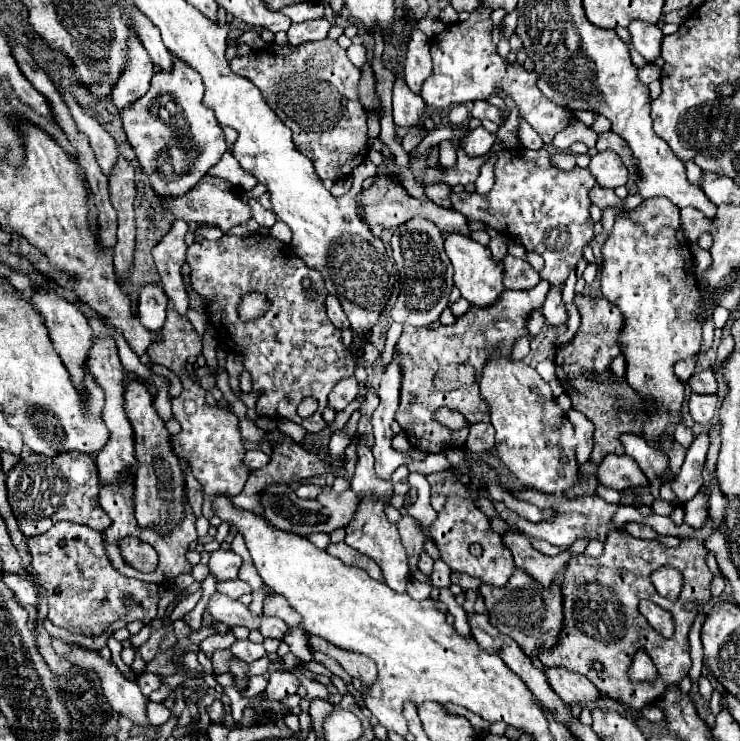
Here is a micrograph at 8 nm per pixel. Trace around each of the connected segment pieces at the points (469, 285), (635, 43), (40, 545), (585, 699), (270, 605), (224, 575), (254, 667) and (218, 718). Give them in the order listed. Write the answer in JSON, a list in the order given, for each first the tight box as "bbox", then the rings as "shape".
[{"bbox":[444,234,504,306],"shape":[[[444,234],[444,248],[454,268],[454,286],[462,292],[462,296],[476,306],[494,304],[494,300],[498,300],[500,292],[504,290],[504,286],[502,286],[502,264],[498,264],[492,258],[490,248],[460,234]]]},{"bbox":[628,20,662,62],"shape":[[[634,20],[634,24],[628,26],[630,30],[630,46],[640,52],[648,62],[654,62],[660,56],[660,44],[662,44],[662,30],[656,24],[646,24],[642,20]]]},{"bbox":[30,522,158,636],"shape":[[[64,522],[54,524],[50,532],[44,532],[42,536],[30,538],[30,550],[32,550],[32,568],[38,584],[46,590],[46,602],[48,602],[48,620],[54,626],[60,626],[68,632],[82,634],[82,636],[100,636],[112,622],[124,620],[124,622],[134,622],[140,620],[148,624],[158,610],[158,586],[150,582],[142,582],[136,578],[126,578],[122,576],[106,556],[106,546],[104,546],[104,536],[102,532],[94,532],[92,528],[86,528],[82,524],[74,522]]]},{"bbox":[546,668,600,704],"shape":[[[546,668],[546,676],[566,704],[596,704],[600,700],[600,692],[590,680],[586,680],[586,676],[566,672],[564,668]]]},{"bbox":[264,594,300,626],"shape":[[[272,594],[272,596],[268,596],[268,598],[264,600],[264,614],[266,614],[266,616],[278,616],[278,618],[282,618],[288,626],[298,626],[298,624],[300,624],[298,612],[294,612],[294,610],[288,606],[286,598],[282,598],[282,596],[278,596],[278,594]]]},{"bbox":[210,550,242,582],"shape":[[[216,550],[210,554],[210,574],[216,578],[216,582],[226,582],[232,578],[238,578],[242,558],[230,550]]]},{"bbox":[248,654,270,678],"shape":[[[267,654],[262,656],[262,658],[258,658],[258,660],[254,660],[254,662],[250,662],[248,664],[248,678],[268,672],[268,666],[270,666],[270,660],[268,660]]]},{"bbox":[208,700,224,724],"shape":[[[216,700],[214,704],[210,704],[208,706],[208,716],[210,716],[210,720],[214,722],[214,724],[224,724],[222,720],[224,720],[224,706],[222,706],[222,702],[220,700]]]}]

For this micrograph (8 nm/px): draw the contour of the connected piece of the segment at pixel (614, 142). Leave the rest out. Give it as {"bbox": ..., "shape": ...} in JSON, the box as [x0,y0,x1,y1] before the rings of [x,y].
{"bbox":[596,130,636,194],"shape":[[[608,130],[608,132],[598,134],[596,150],[614,150],[614,152],[618,152],[618,154],[622,156],[624,164],[626,164],[628,170],[630,170],[630,180],[628,180],[626,188],[628,188],[630,194],[636,194],[636,186],[634,186],[634,182],[636,182],[636,164],[634,164],[632,156],[630,156],[630,148],[628,148],[628,144],[626,144],[618,134],[614,134],[612,130]]]}

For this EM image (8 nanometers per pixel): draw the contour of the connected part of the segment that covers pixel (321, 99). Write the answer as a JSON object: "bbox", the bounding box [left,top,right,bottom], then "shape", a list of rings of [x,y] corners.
{"bbox":[230,38,368,180],"shape":[[[324,38],[318,42],[306,42],[300,44],[298,50],[292,56],[276,56],[268,50],[252,50],[248,56],[240,56],[230,60],[230,68],[252,80],[258,90],[262,92],[268,106],[278,114],[278,118],[294,132],[294,144],[296,148],[306,154],[316,174],[326,180],[338,180],[342,176],[348,176],[358,164],[366,160],[368,154],[368,136],[366,136],[366,110],[362,104],[358,104],[358,80],[360,70],[348,60],[346,50],[338,46],[336,40]]]}

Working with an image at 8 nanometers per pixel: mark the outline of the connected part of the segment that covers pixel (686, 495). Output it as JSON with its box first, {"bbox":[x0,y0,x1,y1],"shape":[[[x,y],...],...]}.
{"bbox":[672,432,710,502],"shape":[[[702,432],[694,438],[692,446],[686,452],[686,460],[682,464],[682,470],[672,484],[672,490],[676,492],[676,496],[682,502],[688,502],[704,484],[702,472],[704,472],[704,464],[706,464],[708,446],[710,446],[710,436],[706,436],[706,432]]]}

